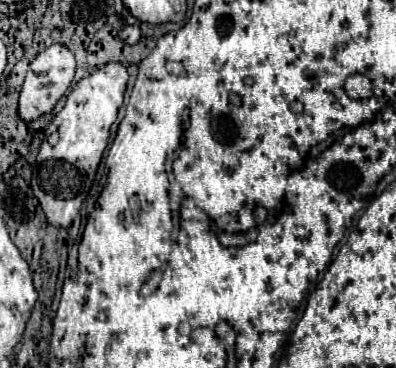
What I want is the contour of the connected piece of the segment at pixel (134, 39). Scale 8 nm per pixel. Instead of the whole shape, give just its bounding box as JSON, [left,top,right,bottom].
[119,26,141,44]

